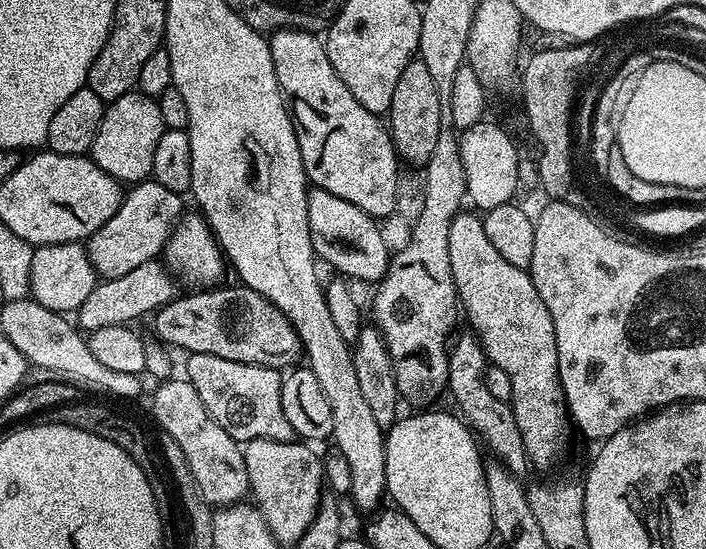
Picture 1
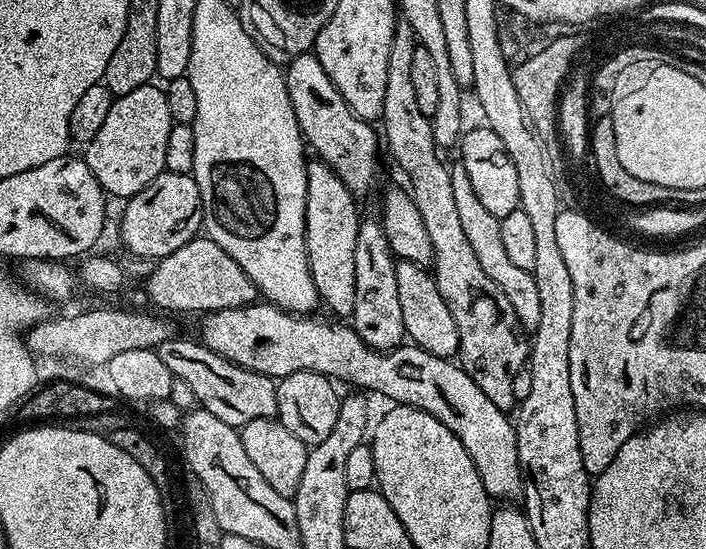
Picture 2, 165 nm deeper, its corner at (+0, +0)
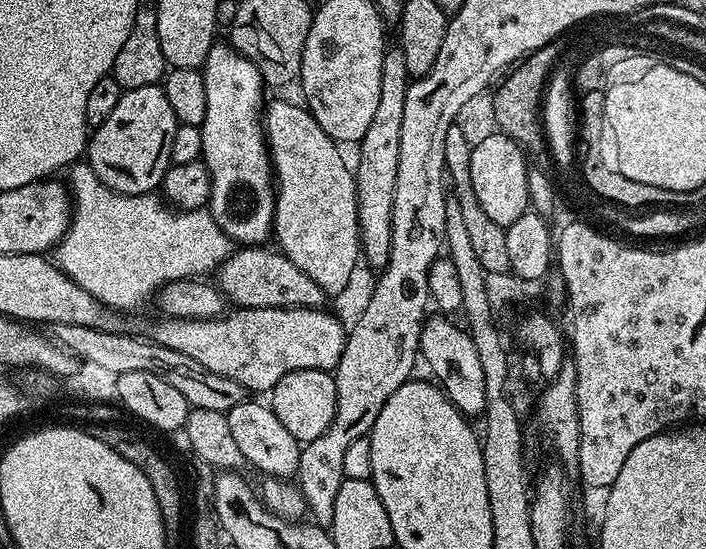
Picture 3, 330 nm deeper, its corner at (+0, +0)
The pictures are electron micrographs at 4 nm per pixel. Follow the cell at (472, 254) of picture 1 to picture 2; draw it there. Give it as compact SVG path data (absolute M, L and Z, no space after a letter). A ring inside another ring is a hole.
M459 162L451 165L452 185L454 186L454 203L458 209L458 215L462 222L462 231L466 233L466 239L470 242L470 247L474 250L475 257L478 258L478 266L490 274L491 280L510 298L510 306L514 306L514 314L518 314L520 327L525 330L535 330L538 326L539 299L538 286L534 286L534 278L531 272L521 270L506 254L506 249L502 243L502 230L500 229L500 217L490 214L486 206L482 206L482 201L478 199L478 194L474 194L474 185L470 183L470 177Z

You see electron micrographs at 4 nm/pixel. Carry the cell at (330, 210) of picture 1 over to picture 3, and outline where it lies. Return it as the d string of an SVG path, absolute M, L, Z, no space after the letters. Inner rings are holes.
M429 315L424 322L420 335L419 359L428 363L433 372L435 383L443 388L448 401L465 418L483 417L486 406L486 378L482 375L482 361L478 359L478 350L474 347L472 333L455 324L455 319L443 315ZM444 319L444 320L443 320Z

